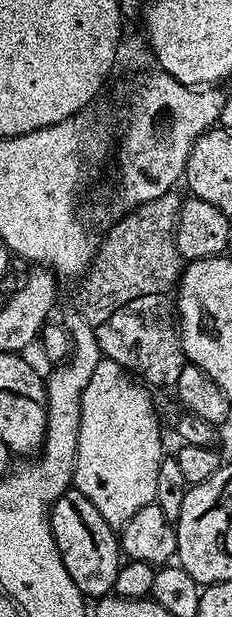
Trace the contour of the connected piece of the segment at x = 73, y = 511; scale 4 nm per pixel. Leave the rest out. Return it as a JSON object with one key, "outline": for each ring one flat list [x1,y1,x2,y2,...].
{"outline":[[74,488,64,492,49,507,49,513,57,552,61,552,65,572,73,576,73,584,77,584,79,591,91,600,110,595,114,591,115,581,121,567,121,551,116,527,106,522,105,517,101,516,89,497]]}

